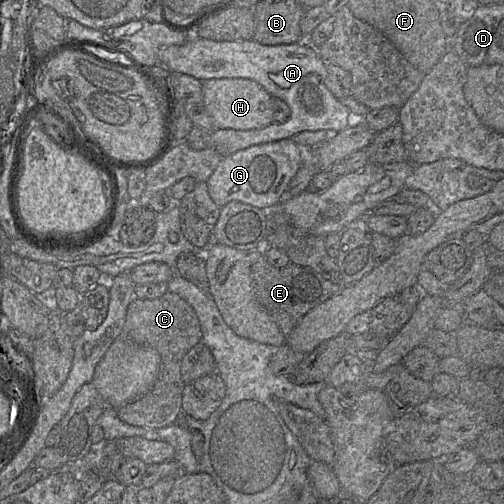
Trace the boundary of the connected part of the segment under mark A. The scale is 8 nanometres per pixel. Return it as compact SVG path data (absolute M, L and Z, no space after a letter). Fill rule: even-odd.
M191 36L182 45L161 47L158 52L158 61L170 72L190 75L198 80L221 78L244 78L260 84L271 96L284 101L290 108L290 117L283 123L272 123L267 127L252 130L215 129L211 133L212 146L223 156L253 145L270 143L282 139L291 139L302 131L325 130L338 133L346 129L353 122L349 109L342 105L325 85L326 66L318 55L317 49L306 40L288 45L262 45L255 40L245 41L213 41Z

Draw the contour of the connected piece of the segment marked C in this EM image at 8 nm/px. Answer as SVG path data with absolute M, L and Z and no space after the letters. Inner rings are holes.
M167 291L156 299L134 298L128 305L122 336L157 350L161 356L158 378L152 389L138 399L116 409L119 419L129 425L158 430L174 423L181 410L184 382L181 361L202 340L199 320L193 308L180 296Z

